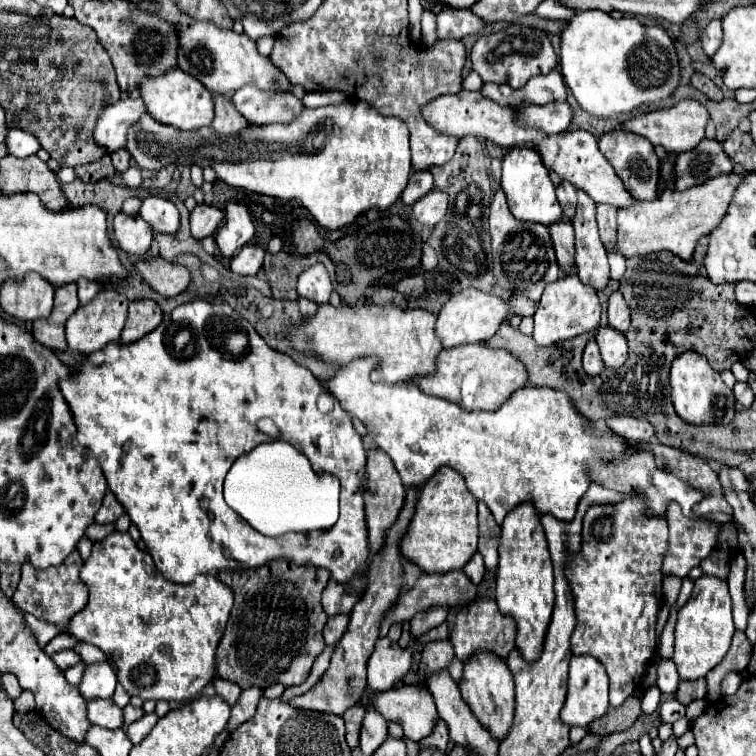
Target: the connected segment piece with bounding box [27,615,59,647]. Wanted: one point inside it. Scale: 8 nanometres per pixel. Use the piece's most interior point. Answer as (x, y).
(46, 631)

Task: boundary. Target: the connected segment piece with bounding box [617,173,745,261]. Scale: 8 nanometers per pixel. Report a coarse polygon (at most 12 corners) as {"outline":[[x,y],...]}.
{"outline":[[721,175],[617,213],[623,257],[691,259],[735,183]]}

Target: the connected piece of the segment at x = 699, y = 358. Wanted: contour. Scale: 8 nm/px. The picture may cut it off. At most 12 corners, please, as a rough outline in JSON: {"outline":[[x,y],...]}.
{"outline":[[707,357],[671,363],[671,399],[693,425],[729,425],[733,391]]}

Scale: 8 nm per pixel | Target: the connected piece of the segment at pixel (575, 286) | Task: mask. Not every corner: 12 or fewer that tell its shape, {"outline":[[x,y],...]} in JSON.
{"outline":[[577,273],[547,283],[535,343],[597,329],[601,303]]}

